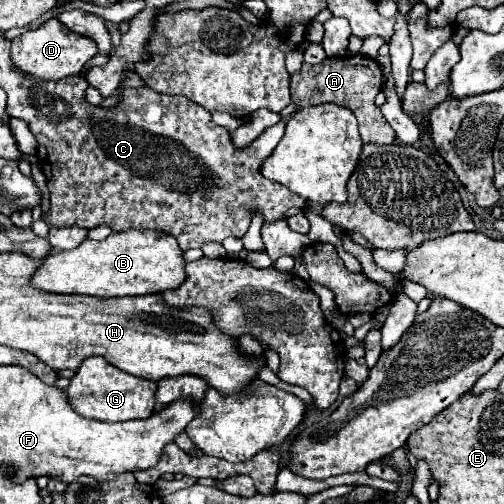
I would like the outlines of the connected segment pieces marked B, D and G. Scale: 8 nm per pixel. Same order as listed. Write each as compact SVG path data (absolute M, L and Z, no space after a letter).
M126 230L112 232L106 240L84 240L74 250L52 250L52 256L42 260L40 270L32 276L32 286L56 294L86 294L98 298L118 298L118 296L144 296L144 294L160 294L170 288L178 288L186 278L186 260L182 256L176 238L158 230Z
M56 18L48 20L38 30L24 32L12 40L12 62L26 74L38 76L42 80L60 80L66 76L78 76L84 64L98 54L96 42L86 36L76 36L76 32L68 32L68 28L60 26Z
M92 356L82 362L76 376L70 380L68 396L72 408L82 416L106 422L122 422L134 418L148 418L156 406L156 388L158 388L156 382L126 374L116 366L108 364L104 358Z

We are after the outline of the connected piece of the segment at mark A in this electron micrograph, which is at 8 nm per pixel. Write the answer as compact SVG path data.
M342 56L342 58L328 58L322 64L302 64L302 68L292 74L292 100L298 106L312 106L312 104L324 104L324 102L336 102L338 106L344 106L354 112L358 124L360 124L360 136L364 142L378 142L378 144L392 144L394 142L394 130L384 120L380 108L374 104L376 94L382 90L382 70L380 64L368 56Z

